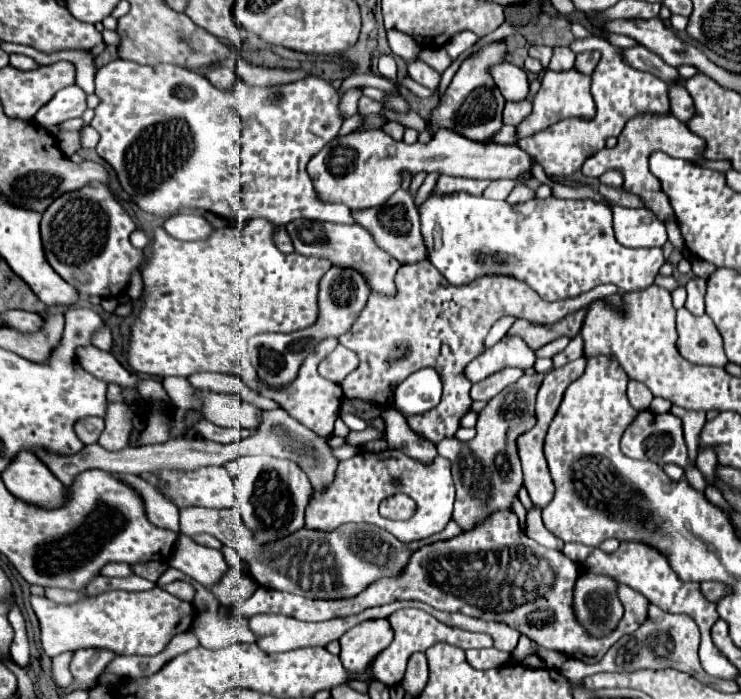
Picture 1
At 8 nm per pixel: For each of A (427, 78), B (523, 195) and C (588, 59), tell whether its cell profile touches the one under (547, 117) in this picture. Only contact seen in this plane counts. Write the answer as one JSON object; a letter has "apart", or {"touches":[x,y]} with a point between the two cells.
{"A":"apart","B":"apart","C":{"touches":[580,72]}}

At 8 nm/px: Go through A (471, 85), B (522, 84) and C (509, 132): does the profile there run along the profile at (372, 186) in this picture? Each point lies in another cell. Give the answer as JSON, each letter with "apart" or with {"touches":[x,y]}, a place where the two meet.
{"A":{"touches":[460,135]},"B":"apart","C":{"touches":[504,143]}}

